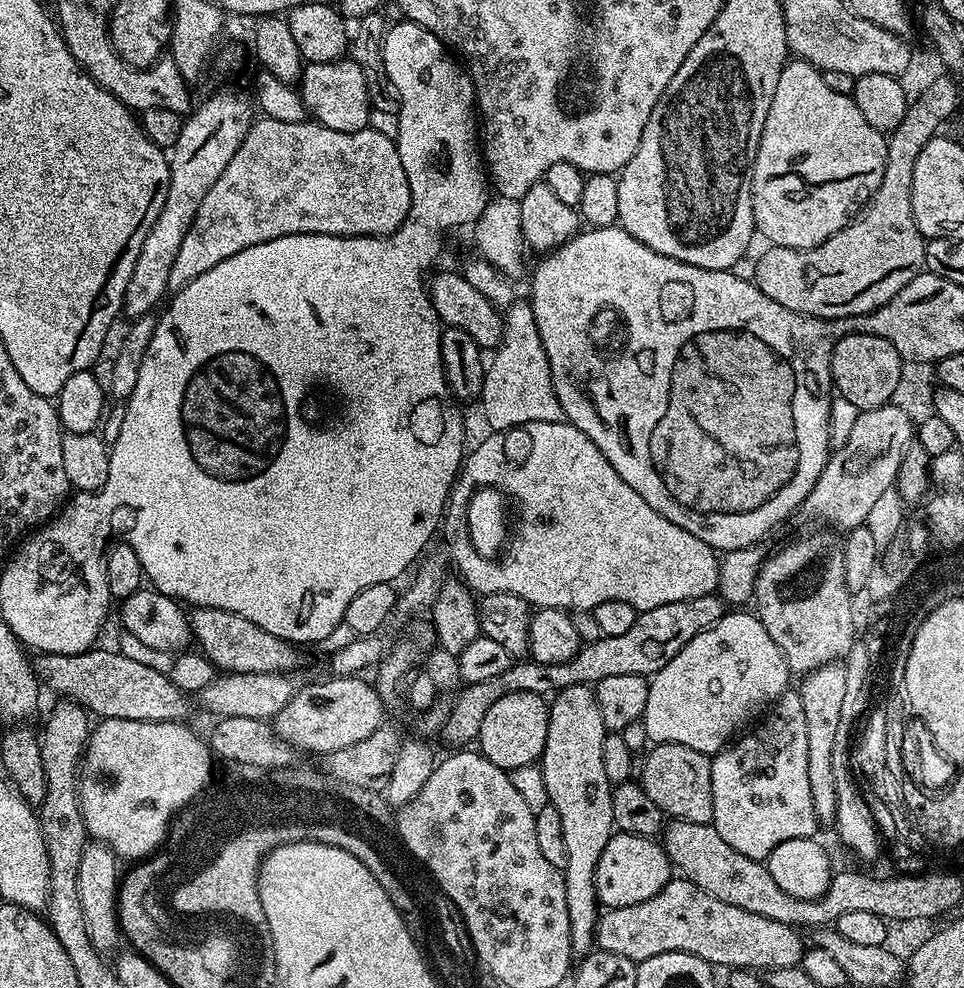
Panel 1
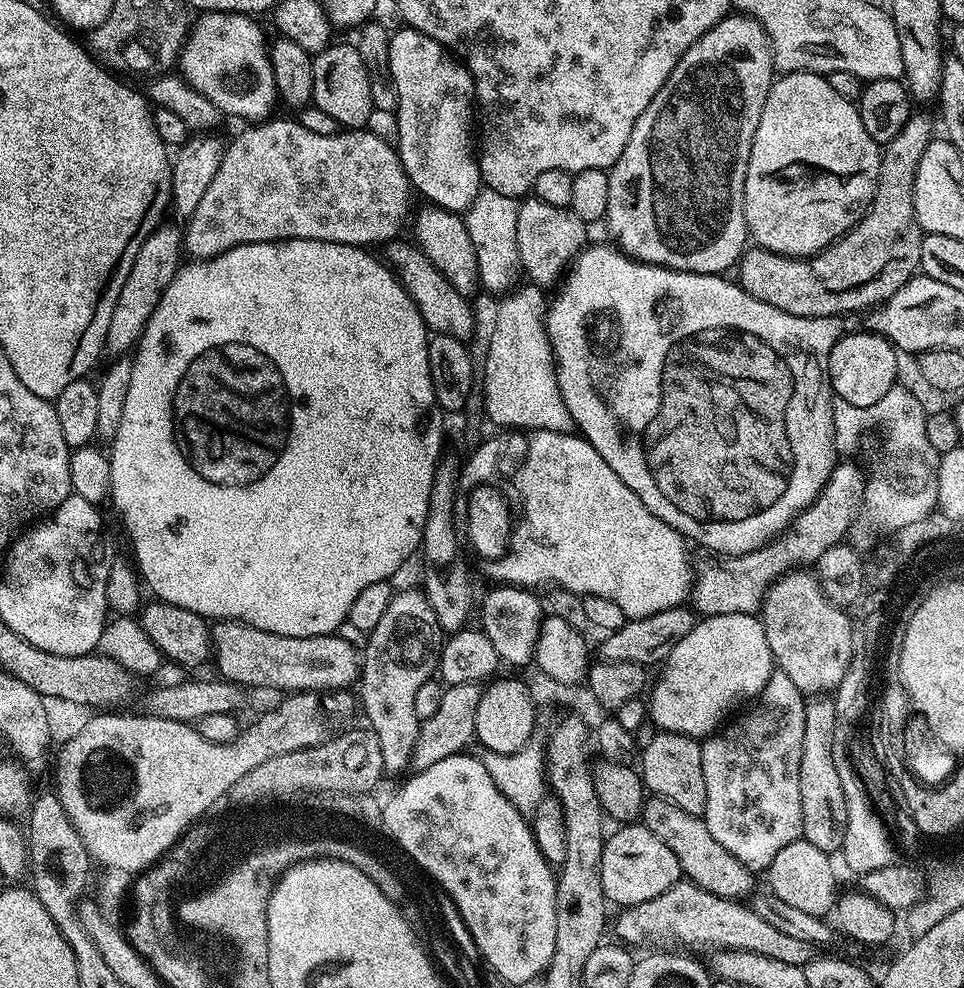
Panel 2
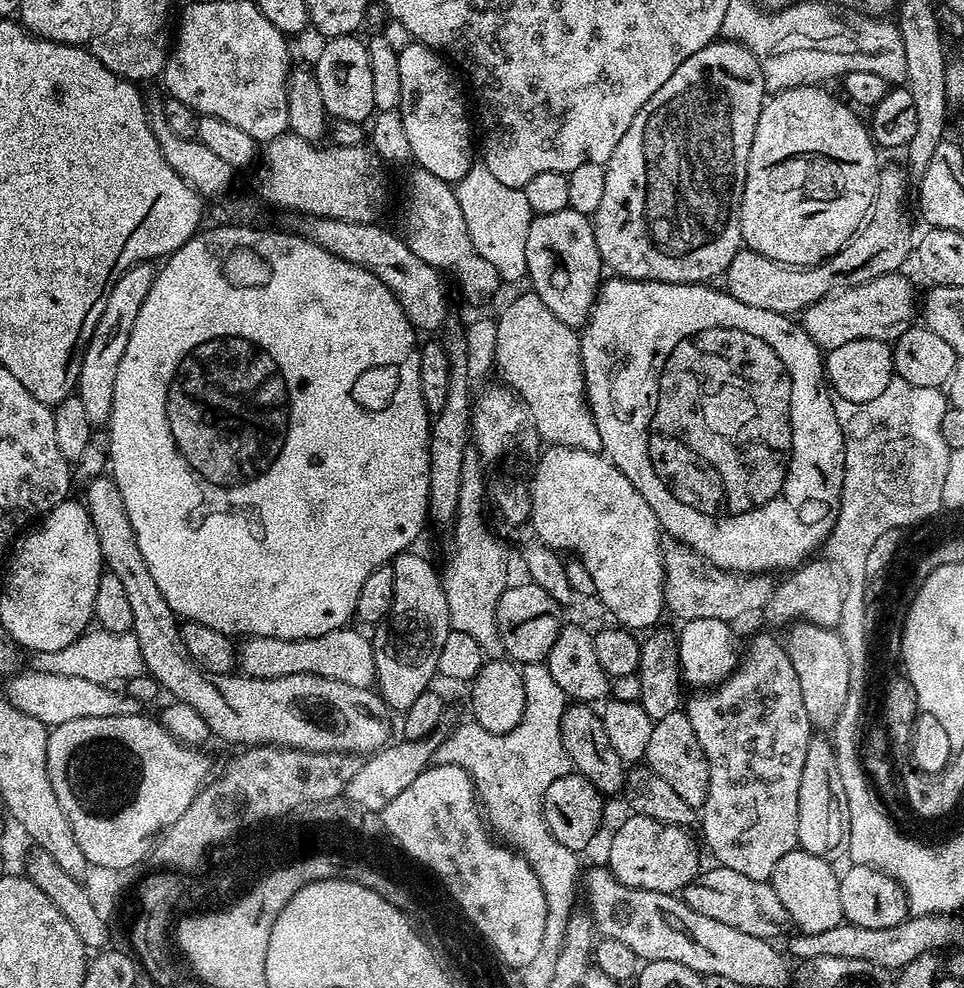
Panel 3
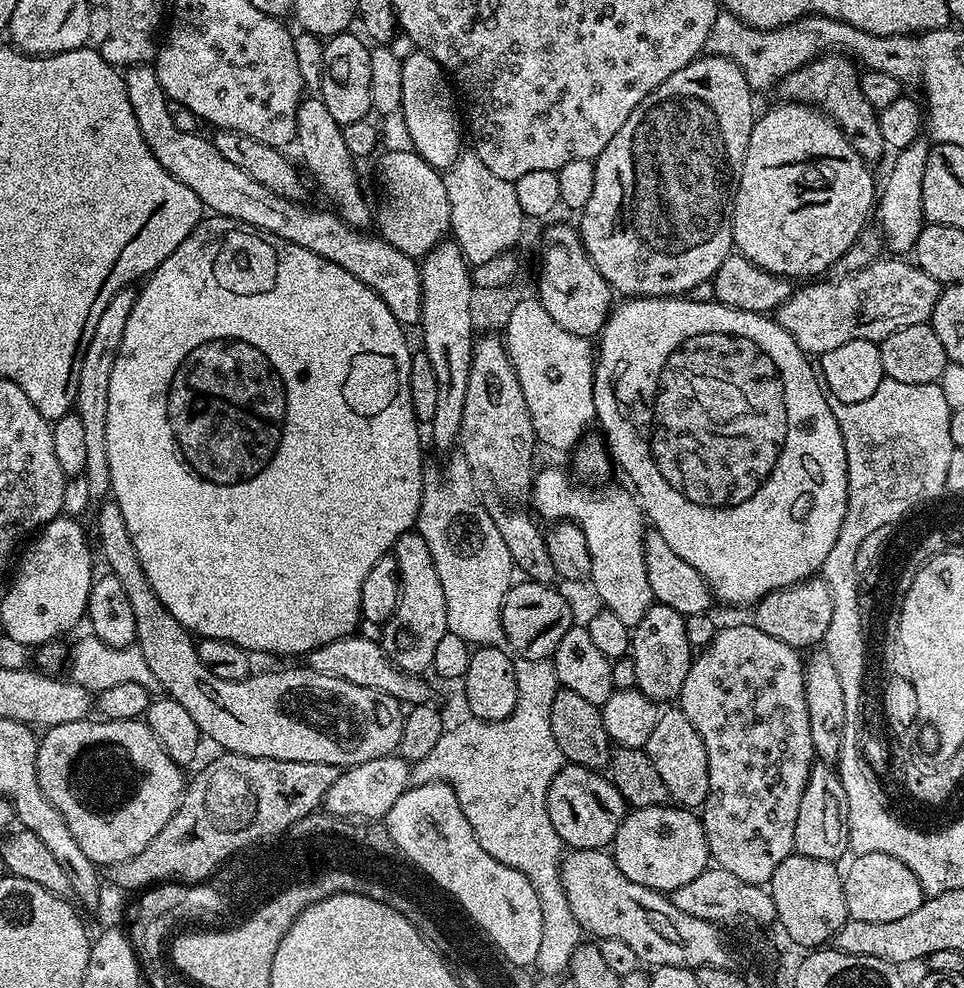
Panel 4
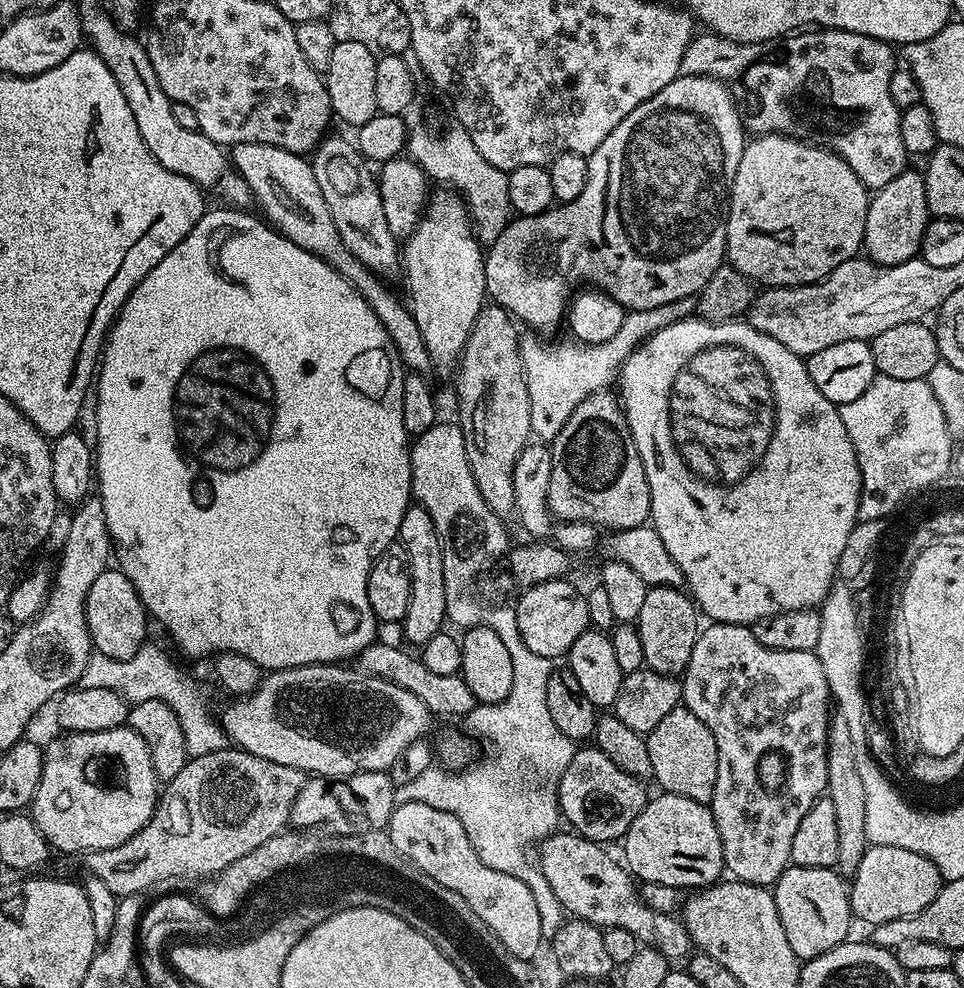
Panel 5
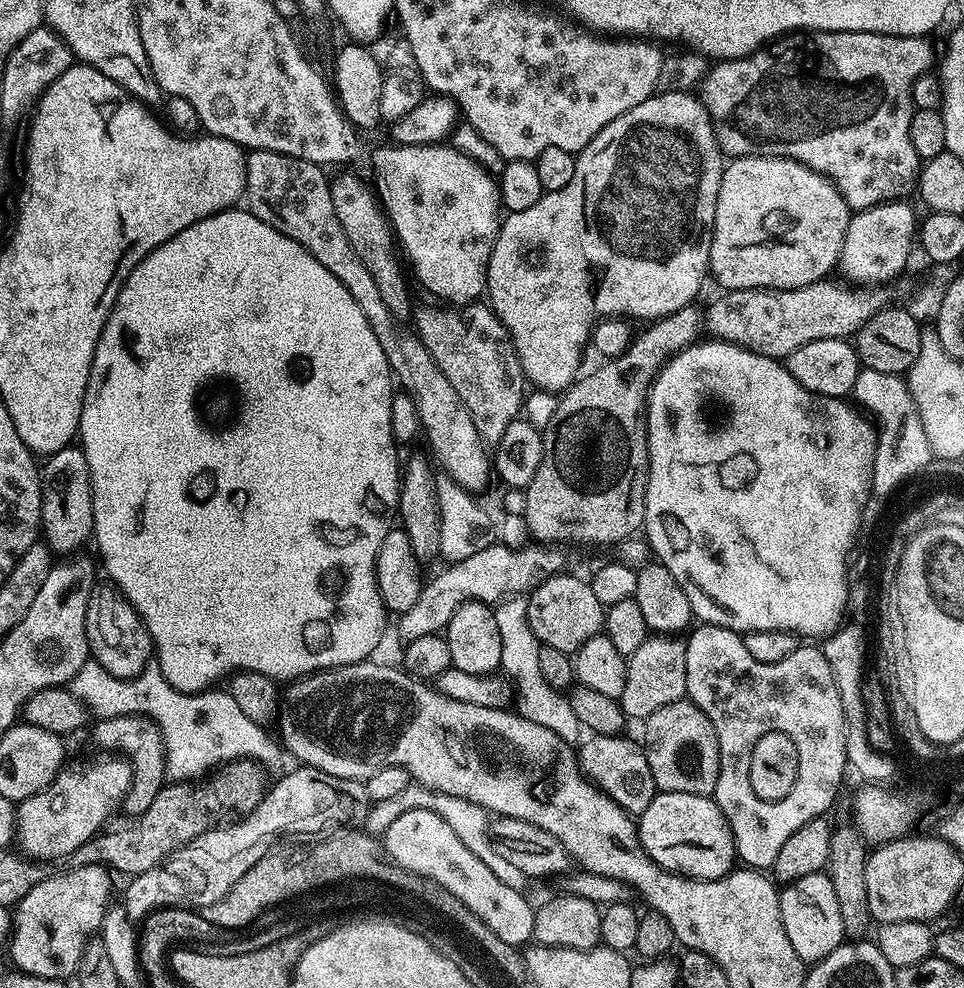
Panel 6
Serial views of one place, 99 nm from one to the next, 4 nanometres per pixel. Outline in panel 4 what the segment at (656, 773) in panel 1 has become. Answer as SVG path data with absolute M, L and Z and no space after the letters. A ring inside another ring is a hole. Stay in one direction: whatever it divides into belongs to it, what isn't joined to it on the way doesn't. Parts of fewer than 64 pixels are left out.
M672 706L668 709L669 712L660 712L654 731L650 733L646 751L654 770L658 770L658 775L662 777L669 797L679 807L700 810L703 809L710 790L706 746L702 742L702 734L694 730L694 722L690 722L690 718L686 718L679 707Z

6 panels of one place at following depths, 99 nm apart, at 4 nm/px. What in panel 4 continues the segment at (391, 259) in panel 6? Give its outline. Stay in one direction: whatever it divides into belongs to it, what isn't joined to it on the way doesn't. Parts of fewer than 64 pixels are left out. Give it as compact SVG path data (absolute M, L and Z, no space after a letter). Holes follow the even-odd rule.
M305 95L296 111L295 147L300 147L300 156L304 159L303 167L308 167L307 175L316 179L316 184L332 199L331 207L337 216L352 228L368 230L374 224L374 208L368 205L364 192L360 189L360 176L356 173L354 157L346 150L344 129L326 110L326 102L319 95Z

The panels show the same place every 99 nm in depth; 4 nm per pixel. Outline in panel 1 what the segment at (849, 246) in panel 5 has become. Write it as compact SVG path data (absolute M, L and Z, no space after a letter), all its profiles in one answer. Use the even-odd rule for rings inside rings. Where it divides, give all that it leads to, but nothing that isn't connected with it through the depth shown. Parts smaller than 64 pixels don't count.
M789 59L778 78L778 90L774 90L774 102L770 102L770 114L766 114L766 126L762 130L762 138L758 142L758 150L752 163L752 209L756 232L764 235L768 239L767 243L777 248L813 248L826 242L834 234L838 234L838 230L842 230L857 219L863 213L868 201L872 199L872 195L880 189L882 174L886 170L887 149L888 141L885 133L874 130L870 122L866 122L862 110L858 110L851 96L830 90L830 86L826 86L824 81L823 71L815 68L809 60Z

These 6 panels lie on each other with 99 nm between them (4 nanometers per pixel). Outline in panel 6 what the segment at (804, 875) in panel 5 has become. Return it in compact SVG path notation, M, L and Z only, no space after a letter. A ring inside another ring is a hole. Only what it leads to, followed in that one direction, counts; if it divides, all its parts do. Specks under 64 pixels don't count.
M824 872L806 874L806 878L785 883L779 889L782 926L794 954L811 966L817 960L824 960L840 944L845 943L846 933L838 898L834 895L834 882Z

